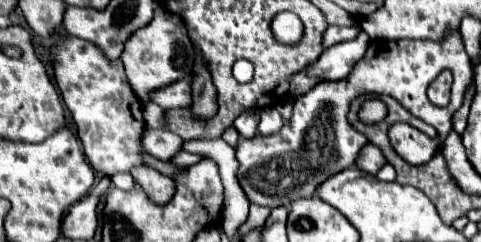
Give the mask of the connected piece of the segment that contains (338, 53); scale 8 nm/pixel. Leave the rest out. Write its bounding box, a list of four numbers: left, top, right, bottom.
[289,34,369,98]

